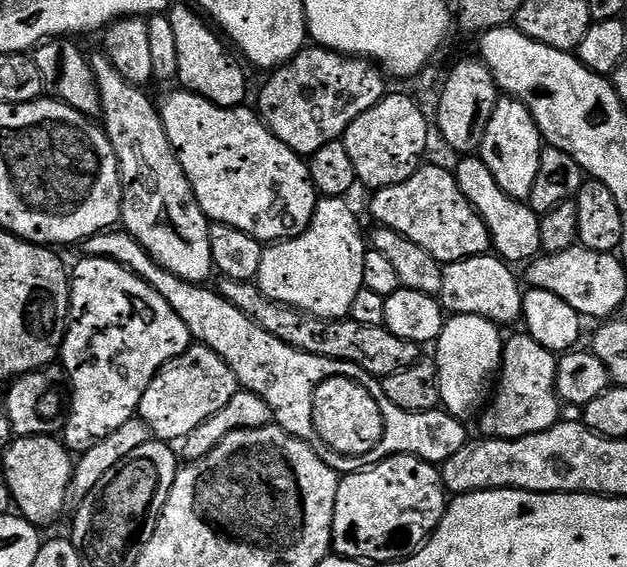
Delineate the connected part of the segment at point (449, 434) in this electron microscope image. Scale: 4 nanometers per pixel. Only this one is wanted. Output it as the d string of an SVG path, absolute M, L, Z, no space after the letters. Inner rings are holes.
M112 229L97 234L86 240L81 250L84 256L111 259L114 263L121 264L134 275L144 279L157 293L161 293L161 297L165 297L165 301L175 310L177 317L185 321L192 340L196 344L208 347L224 359L233 369L240 388L257 393L257 397L264 399L271 410L271 419L283 431L289 432L305 445L309 445L313 453L317 453L317 457L321 457L321 461L325 461L325 465L329 465L335 471L340 473L366 471L367 468L380 463L382 459L389 459L393 455L415 455L418 459L424 459L426 463L442 465L446 459L453 457L453 453L460 451L469 442L469 435L463 428L464 424L442 409L409 413L384 401L381 404L381 425L385 421L387 441L383 439L383 443L379 443L379 453L375 457L367 457L359 463L351 463L349 453L345 451L355 449L353 441L349 435L347 439L343 435L343 447L341 447L341 437L339 437L341 433L337 429L339 425L347 427L349 421L355 419L353 415L351 417L341 415L343 409L347 407L343 405L345 399L341 389L353 389L349 385L349 380L357 371L352 363L310 355L273 337L273 333L261 329L252 319L245 317L241 309L234 307L224 295L219 294L218 290L211 288L210 291L210 286L190 283L166 271L126 229ZM323 375L335 376L332 379L323 379ZM317 391L319 391L319 399L323 399L323 393L325 397L331 395L331 401L325 403L325 411L323 411L325 413L323 427L329 427L323 437L323 443L321 439L313 441L311 425L309 425L311 397L317 395ZM341 455L347 455L347 463L341 463Z

